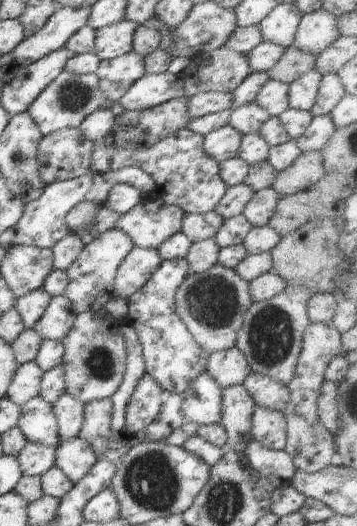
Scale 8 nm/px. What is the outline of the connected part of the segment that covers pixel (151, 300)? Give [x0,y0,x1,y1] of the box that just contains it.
[123,259,210,394]

